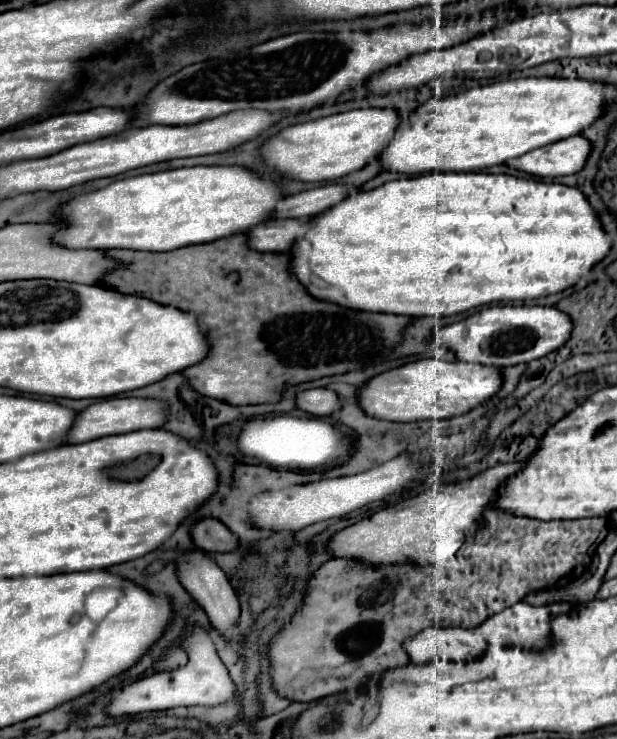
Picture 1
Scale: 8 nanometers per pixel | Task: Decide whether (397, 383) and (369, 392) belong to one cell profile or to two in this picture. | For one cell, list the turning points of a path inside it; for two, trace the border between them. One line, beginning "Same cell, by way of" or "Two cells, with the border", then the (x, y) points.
Same cell, by way of (384, 387)

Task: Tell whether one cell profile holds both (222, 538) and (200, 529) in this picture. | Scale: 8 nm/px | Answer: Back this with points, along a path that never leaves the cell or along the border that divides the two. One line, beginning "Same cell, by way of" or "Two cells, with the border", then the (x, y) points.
Same cell, by way of (212, 527)

